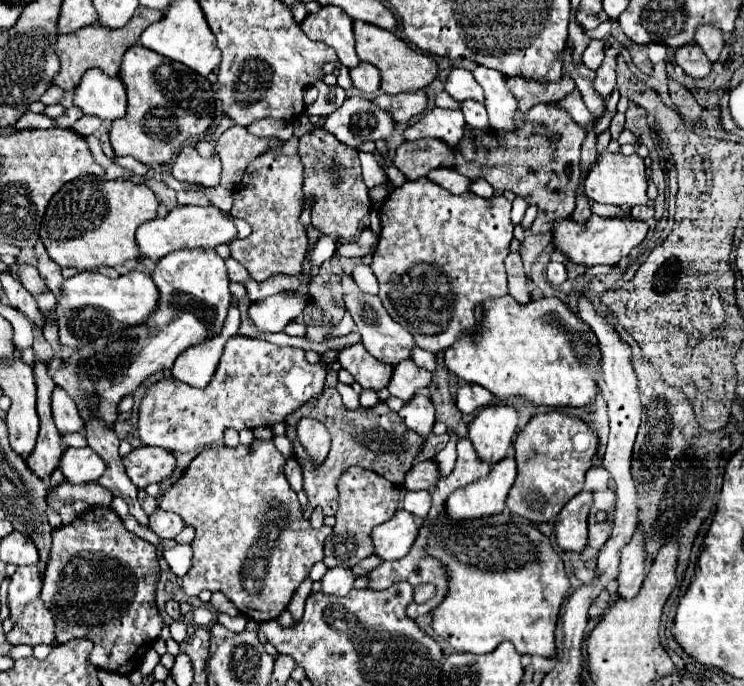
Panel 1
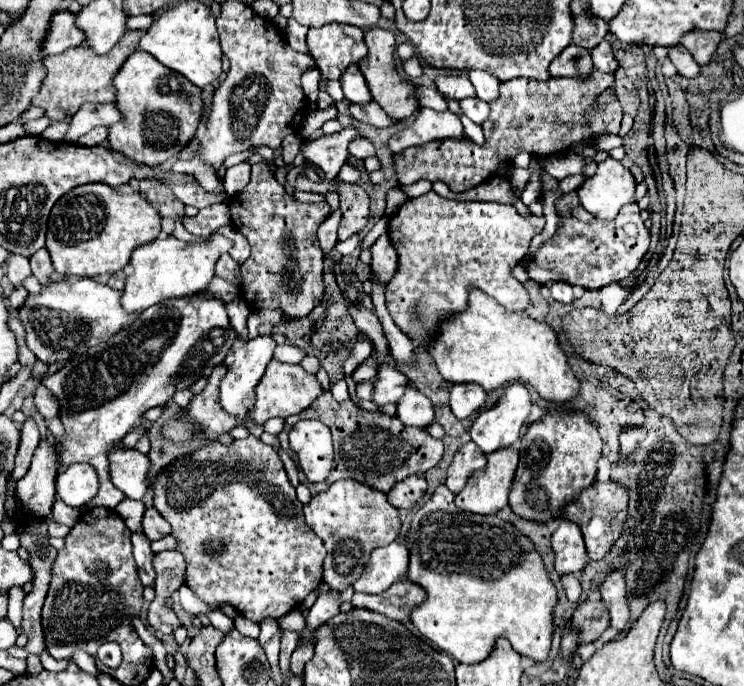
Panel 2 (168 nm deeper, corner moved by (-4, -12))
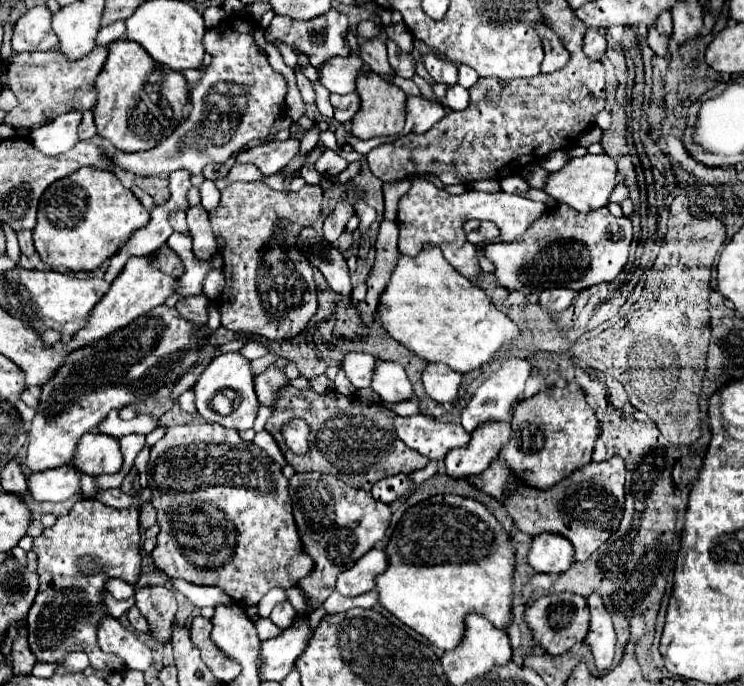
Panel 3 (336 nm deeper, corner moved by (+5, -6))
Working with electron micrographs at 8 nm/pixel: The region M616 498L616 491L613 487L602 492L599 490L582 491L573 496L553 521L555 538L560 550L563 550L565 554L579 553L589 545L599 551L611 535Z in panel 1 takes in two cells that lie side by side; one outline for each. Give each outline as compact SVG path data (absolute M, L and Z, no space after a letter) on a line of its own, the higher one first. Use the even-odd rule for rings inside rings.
M613 487L603 490L602 492L599 490L593 490L592 496L593 502L591 508L589 509L588 516L588 545L599 551L601 546L607 542L609 536L611 535L613 526L613 511L615 509L615 501L617 496Z
M591 491L579 492L554 518L556 542L565 554L579 553L588 546L588 516L592 502Z

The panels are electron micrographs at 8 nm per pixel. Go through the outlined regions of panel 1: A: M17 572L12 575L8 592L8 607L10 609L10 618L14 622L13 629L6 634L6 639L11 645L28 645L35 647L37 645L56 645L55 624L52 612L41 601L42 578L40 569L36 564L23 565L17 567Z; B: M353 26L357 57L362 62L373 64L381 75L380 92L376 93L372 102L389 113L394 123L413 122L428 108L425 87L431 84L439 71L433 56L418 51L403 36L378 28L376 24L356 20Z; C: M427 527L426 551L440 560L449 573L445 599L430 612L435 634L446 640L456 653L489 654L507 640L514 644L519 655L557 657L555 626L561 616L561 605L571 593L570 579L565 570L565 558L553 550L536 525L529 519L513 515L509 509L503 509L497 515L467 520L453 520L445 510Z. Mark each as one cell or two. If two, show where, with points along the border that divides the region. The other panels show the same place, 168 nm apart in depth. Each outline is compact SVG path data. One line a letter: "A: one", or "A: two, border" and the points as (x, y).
A: one
B: two, border (424, 89), (393, 95), (380, 92)
C: one

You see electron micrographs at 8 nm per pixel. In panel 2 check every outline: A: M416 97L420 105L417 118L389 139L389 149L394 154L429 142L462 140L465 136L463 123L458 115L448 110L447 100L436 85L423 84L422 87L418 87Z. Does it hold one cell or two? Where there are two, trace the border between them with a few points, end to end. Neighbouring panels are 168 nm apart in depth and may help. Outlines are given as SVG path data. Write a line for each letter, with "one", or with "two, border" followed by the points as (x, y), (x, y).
A: two, border (420, 107), (424, 106), (437, 111), (447, 110)

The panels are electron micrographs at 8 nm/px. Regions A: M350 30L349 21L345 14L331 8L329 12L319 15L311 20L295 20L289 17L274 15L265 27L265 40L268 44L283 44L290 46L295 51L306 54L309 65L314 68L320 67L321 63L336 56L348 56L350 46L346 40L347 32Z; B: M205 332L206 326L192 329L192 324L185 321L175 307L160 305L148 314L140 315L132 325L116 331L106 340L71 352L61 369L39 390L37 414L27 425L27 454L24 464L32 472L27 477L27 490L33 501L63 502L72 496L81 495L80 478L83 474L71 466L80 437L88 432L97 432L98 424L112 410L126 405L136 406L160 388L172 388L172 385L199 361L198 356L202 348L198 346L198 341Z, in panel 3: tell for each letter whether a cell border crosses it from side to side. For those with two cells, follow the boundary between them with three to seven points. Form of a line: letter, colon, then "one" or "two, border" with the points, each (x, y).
A: one
B: two, border (70, 465), (61, 464), (32, 473)

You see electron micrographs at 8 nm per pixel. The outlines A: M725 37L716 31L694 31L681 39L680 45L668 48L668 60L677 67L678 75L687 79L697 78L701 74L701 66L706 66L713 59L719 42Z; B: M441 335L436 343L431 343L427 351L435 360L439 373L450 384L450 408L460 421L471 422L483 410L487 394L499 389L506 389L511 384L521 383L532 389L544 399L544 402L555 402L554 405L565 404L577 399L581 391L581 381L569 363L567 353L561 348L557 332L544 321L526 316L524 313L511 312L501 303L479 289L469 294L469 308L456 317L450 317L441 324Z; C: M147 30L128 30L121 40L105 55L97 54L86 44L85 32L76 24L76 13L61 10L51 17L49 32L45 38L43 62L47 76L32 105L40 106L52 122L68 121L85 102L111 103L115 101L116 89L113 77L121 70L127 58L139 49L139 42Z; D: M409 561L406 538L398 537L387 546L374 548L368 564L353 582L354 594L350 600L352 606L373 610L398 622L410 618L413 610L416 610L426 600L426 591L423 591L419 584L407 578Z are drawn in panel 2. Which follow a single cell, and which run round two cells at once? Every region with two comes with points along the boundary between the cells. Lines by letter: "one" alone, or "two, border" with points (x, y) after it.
A: two, border (680, 45), (690, 53), (700, 66)
B: two, border (451, 386), (454, 383), (473, 382), (477, 383), (487, 393)
C: two, border (85, 43), (68, 47), (59, 53), (46, 55)
D: two, border (406, 577), (397, 579), (378, 593), (354, 592)

